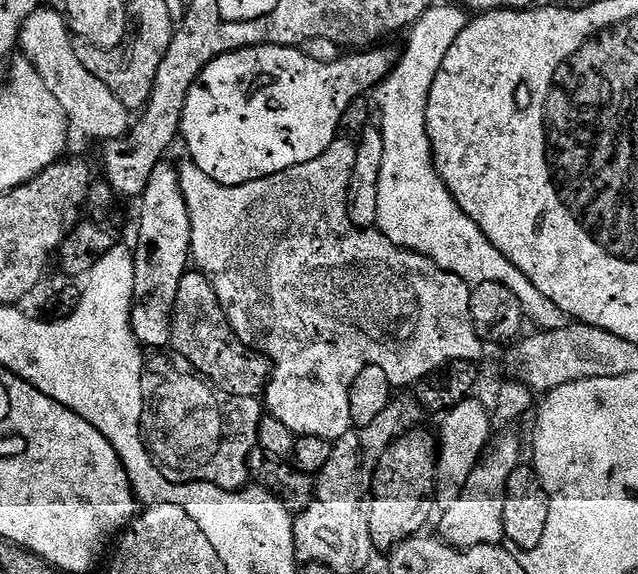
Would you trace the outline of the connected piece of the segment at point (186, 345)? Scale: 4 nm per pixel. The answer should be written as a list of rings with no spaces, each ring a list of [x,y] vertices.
[[[189,271],[178,283],[178,295],[172,312],[171,348],[187,359],[206,381],[229,395],[259,398],[268,388],[272,366],[268,358],[251,352],[241,343],[218,303],[218,295],[208,278],[199,271]]]

